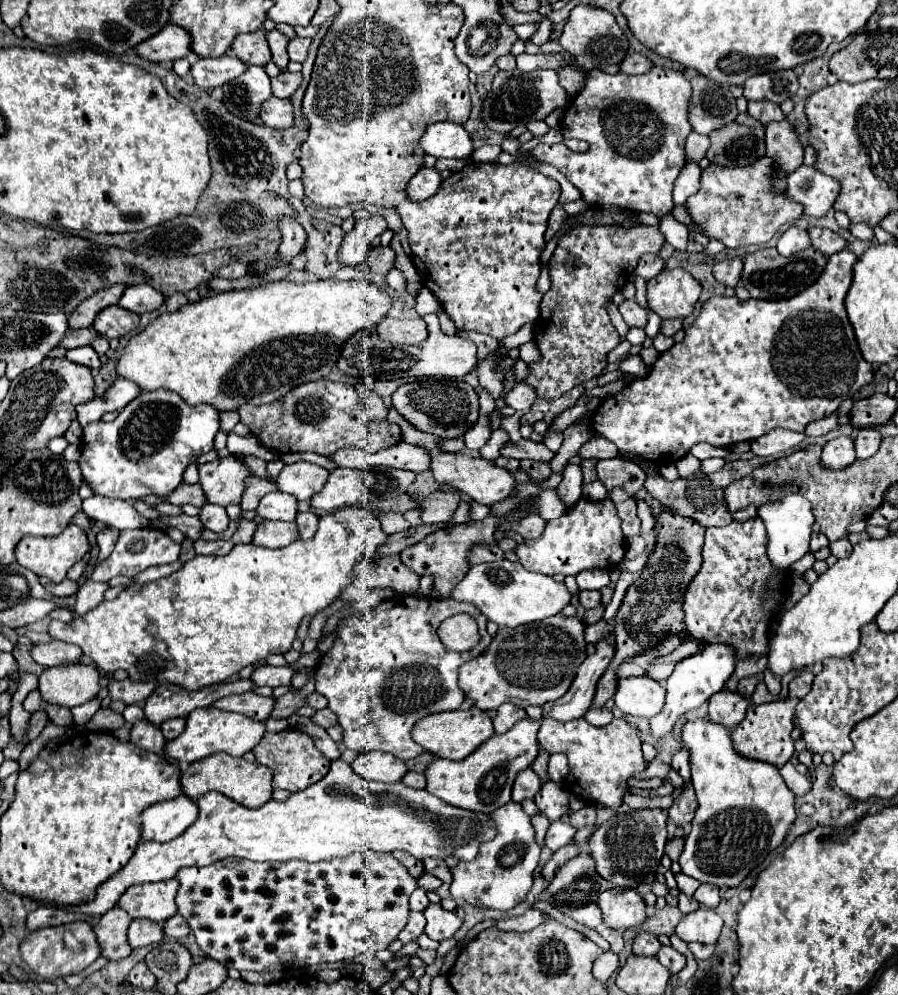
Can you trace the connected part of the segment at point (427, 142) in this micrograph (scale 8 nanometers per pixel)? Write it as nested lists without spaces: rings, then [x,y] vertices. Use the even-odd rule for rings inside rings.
[[[431,123],[419,143],[427,155],[433,155],[437,159],[463,159],[473,153],[469,133],[455,123]]]

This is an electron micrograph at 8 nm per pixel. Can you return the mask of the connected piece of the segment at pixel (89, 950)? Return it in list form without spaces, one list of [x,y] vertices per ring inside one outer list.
[[[73,921],[59,927],[45,927],[29,933],[21,943],[21,957],[43,979],[79,973],[101,955],[99,951],[101,949],[97,947],[97,935],[93,935],[93,925],[89,921]]]

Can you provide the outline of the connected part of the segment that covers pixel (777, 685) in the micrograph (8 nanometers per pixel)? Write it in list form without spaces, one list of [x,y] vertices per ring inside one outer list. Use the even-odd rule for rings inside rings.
[[[765,671],[765,673],[763,673],[763,679],[765,679],[765,683],[767,683],[769,693],[777,697],[777,695],[781,693],[781,677],[775,677],[775,675],[771,675],[769,671]]]

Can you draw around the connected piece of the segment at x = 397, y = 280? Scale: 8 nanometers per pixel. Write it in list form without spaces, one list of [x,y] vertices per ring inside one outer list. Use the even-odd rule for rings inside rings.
[[[393,267],[393,269],[387,273],[387,283],[389,283],[391,289],[407,291],[407,279],[403,277],[403,271],[399,271],[397,267]]]

